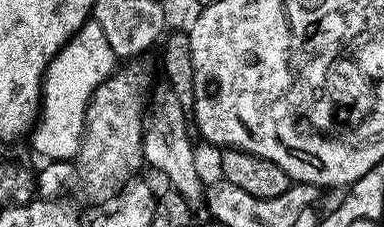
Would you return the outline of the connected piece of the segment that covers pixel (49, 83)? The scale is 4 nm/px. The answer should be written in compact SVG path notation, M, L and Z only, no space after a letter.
M93 18L83 23L81 30L52 58L43 73L43 99L39 106L39 118L33 125L29 141L47 162L56 160L74 161L79 155L86 126L86 108L94 91L116 72L117 58L113 46L97 26Z

